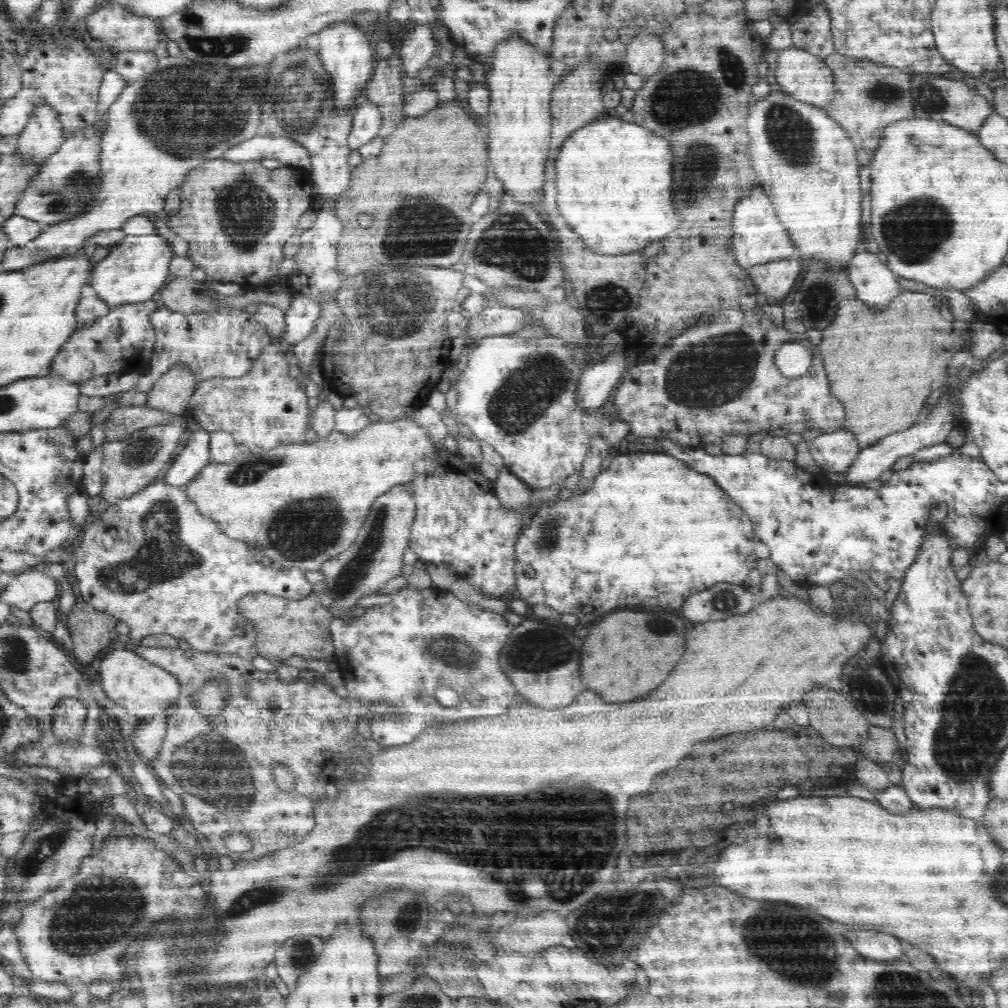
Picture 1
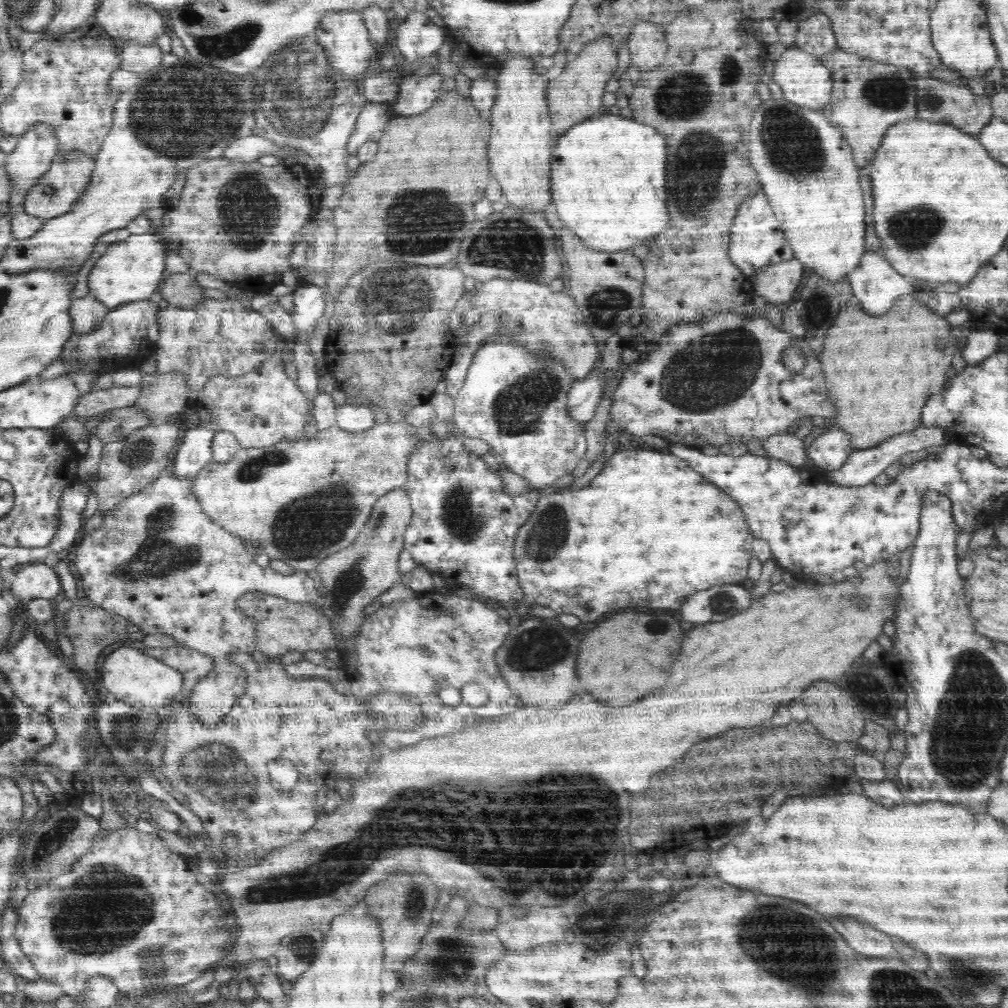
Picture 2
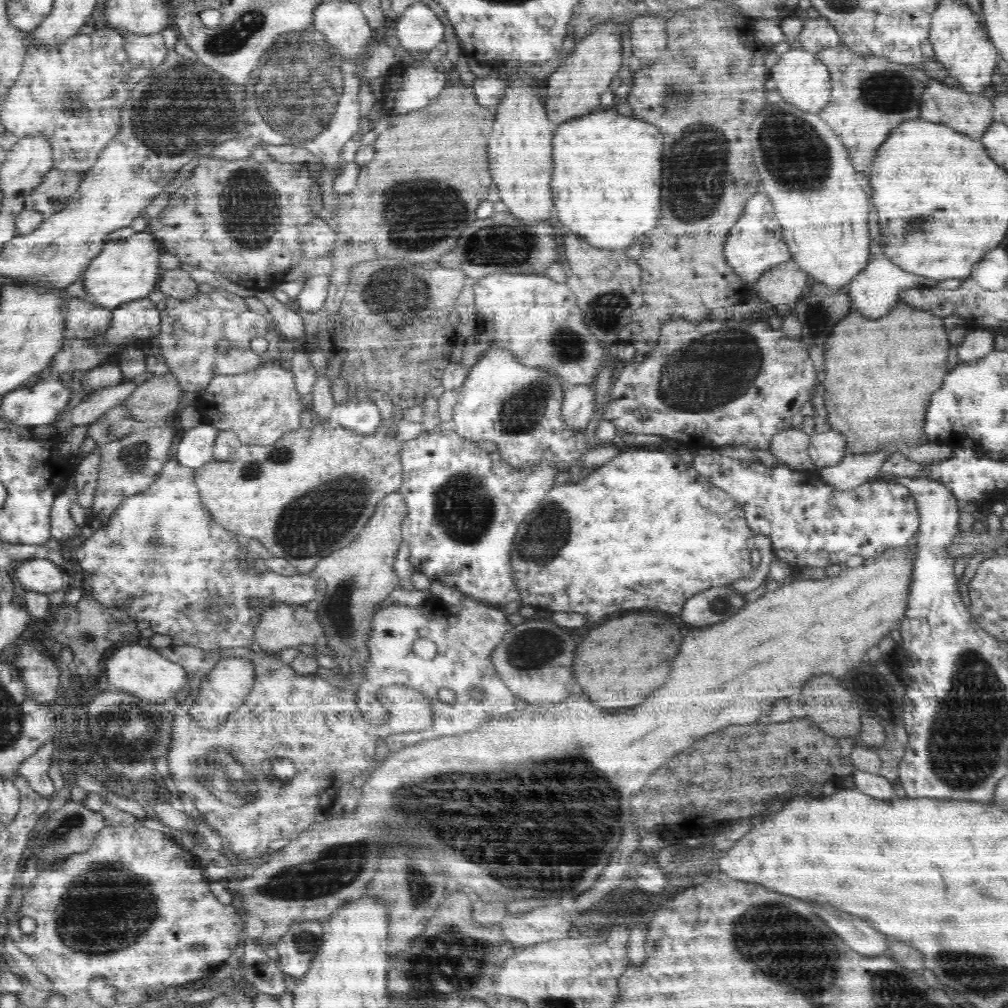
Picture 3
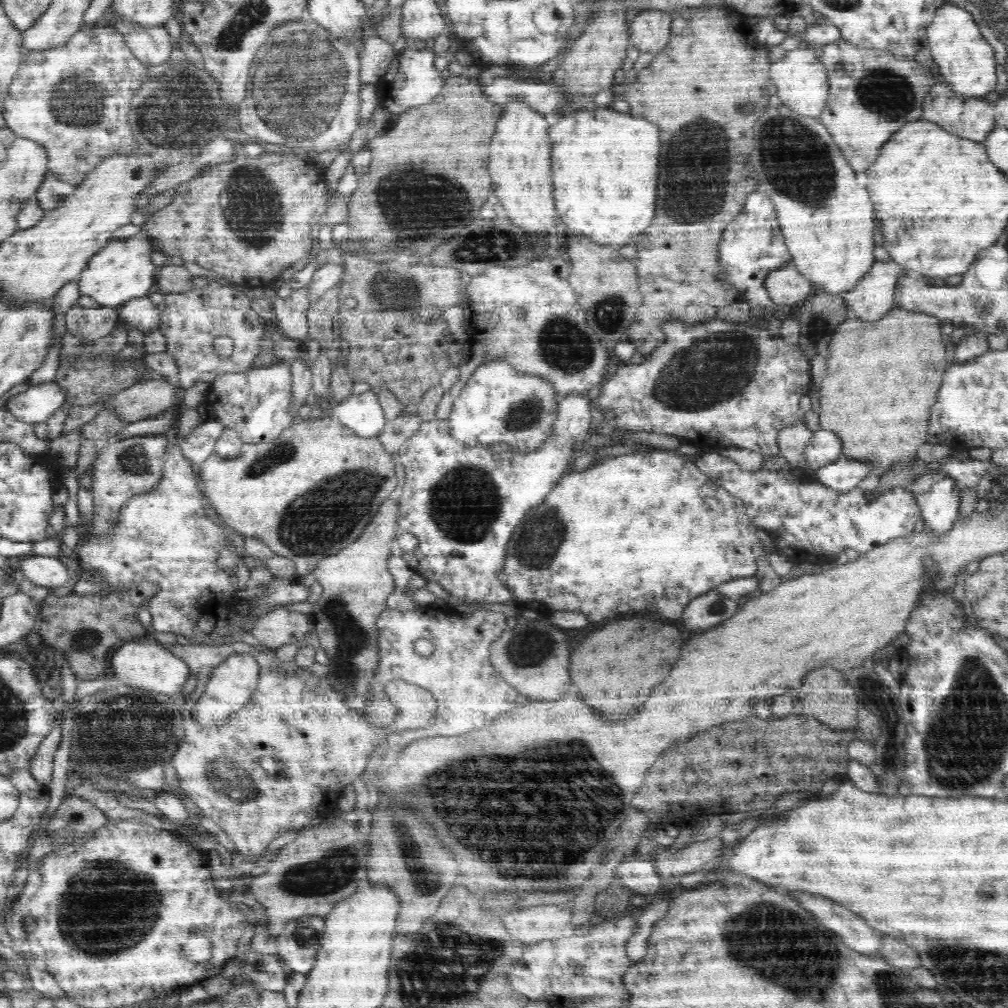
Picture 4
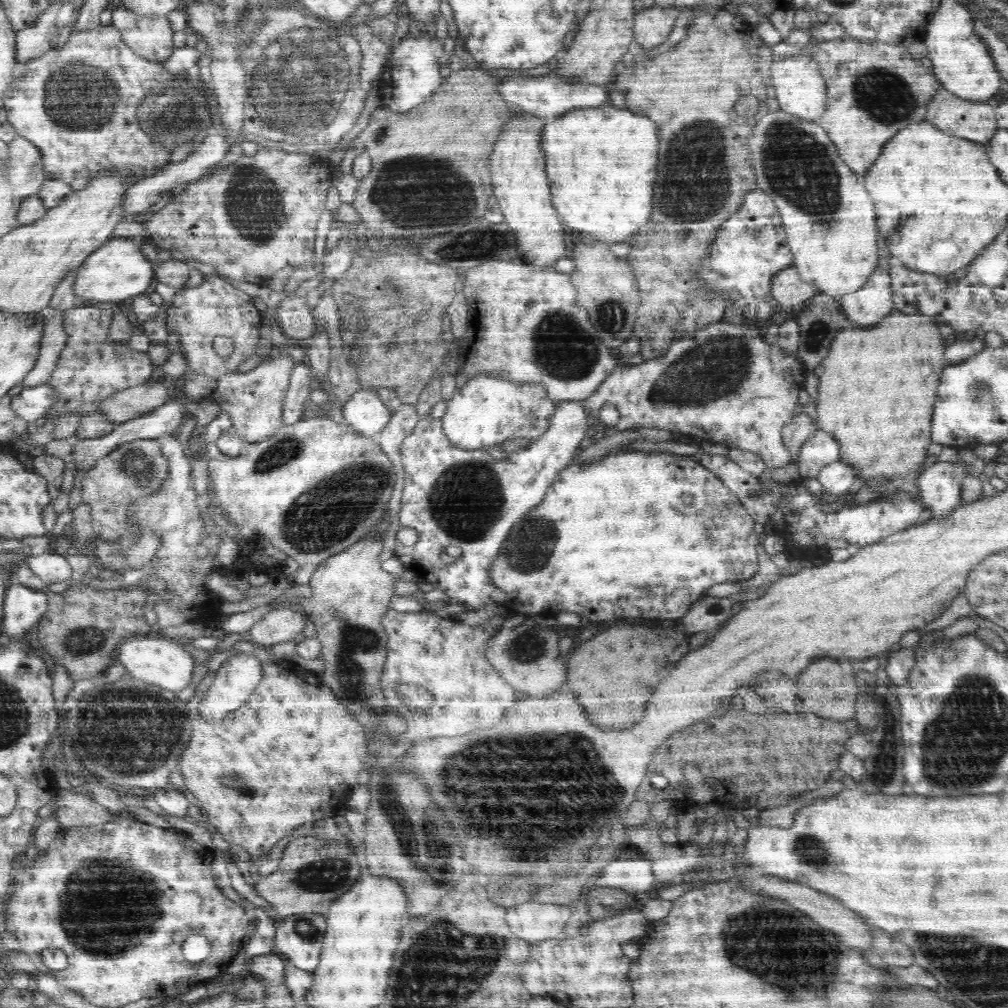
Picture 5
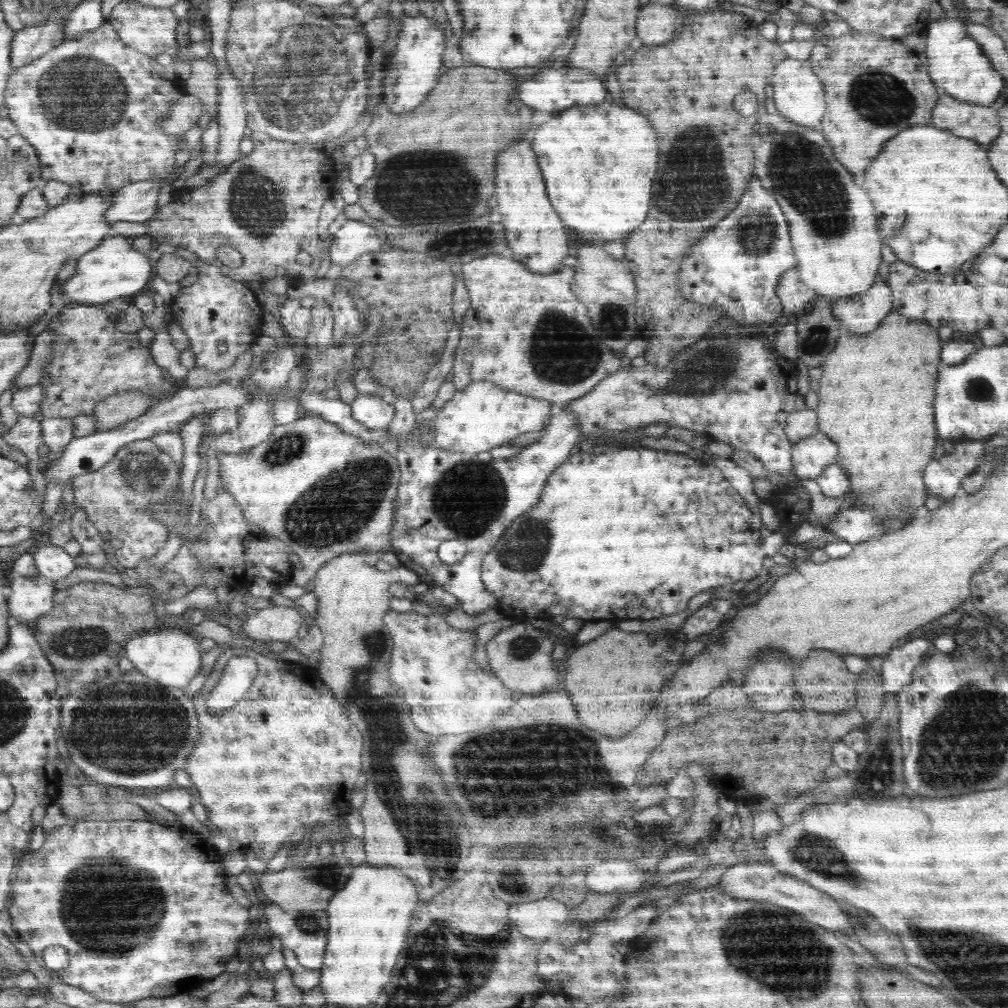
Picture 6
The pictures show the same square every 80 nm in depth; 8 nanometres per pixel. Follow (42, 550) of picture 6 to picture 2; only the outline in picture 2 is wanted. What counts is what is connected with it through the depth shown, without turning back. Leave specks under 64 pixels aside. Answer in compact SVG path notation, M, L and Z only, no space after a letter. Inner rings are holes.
M45 563L24 564L14 572L16 578L11 584L11 592L18 604L32 598L53 599L60 594L61 580Z

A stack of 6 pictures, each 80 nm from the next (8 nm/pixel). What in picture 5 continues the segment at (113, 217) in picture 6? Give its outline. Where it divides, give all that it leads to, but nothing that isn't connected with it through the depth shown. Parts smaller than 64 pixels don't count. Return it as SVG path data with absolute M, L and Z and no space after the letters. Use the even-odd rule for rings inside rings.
M212 131L208 133L199 144L196 151L190 153L184 160L180 162L170 163L168 166L160 169L156 174L140 179L139 182L132 184L126 194L124 194L124 220L133 220L134 215L142 213L150 214L151 206L154 206L166 191L170 191L173 187L181 186L184 182L200 179L210 166L216 166L223 159L228 158L230 148L223 136L214 134Z

